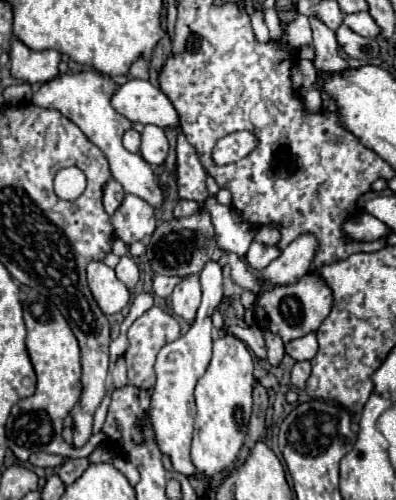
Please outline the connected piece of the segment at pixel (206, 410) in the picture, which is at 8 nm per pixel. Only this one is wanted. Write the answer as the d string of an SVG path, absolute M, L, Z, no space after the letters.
M231 334L217 338L213 342L211 364L195 388L197 416L191 444L191 460L197 472L205 476L217 476L235 462L247 436L253 384L253 356L249 354L247 346Z

